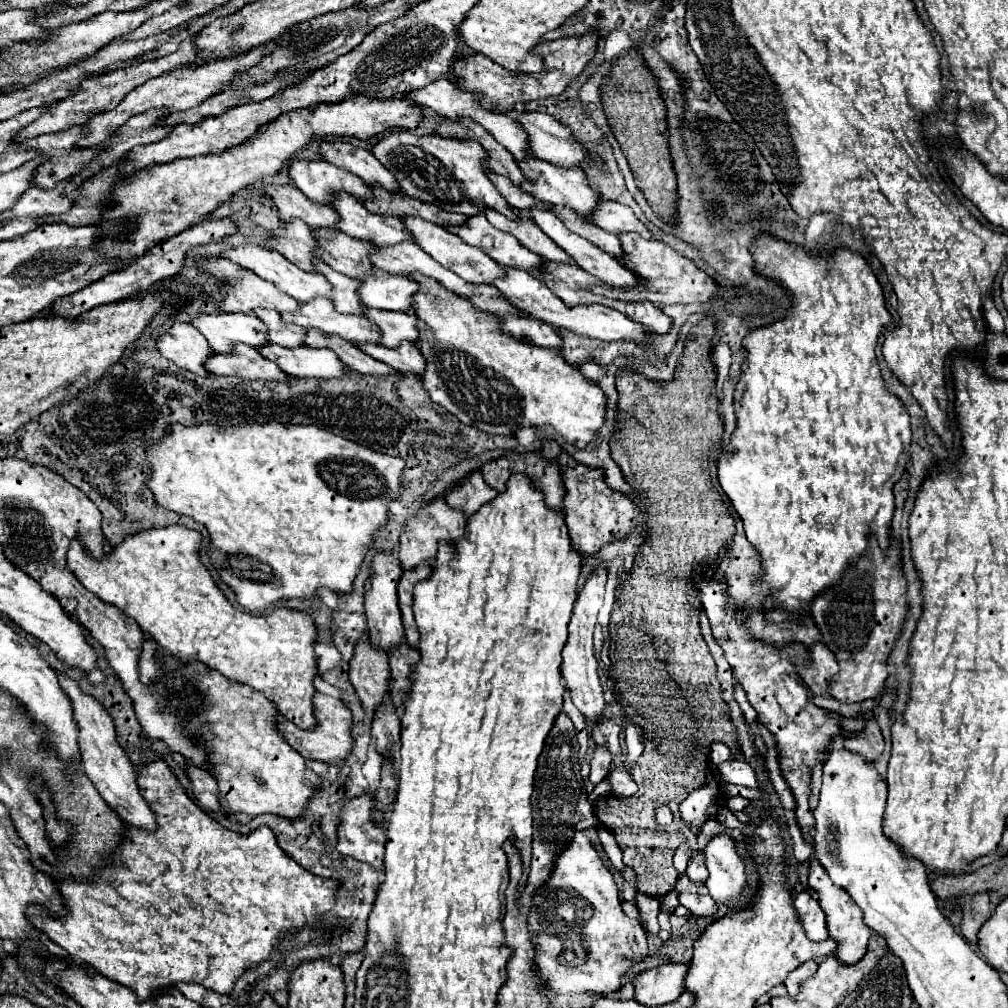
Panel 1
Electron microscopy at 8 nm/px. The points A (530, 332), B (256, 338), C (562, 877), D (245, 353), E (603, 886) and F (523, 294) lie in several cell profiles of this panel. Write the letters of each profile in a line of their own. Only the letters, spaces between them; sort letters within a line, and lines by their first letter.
A
B
C E
D
F

